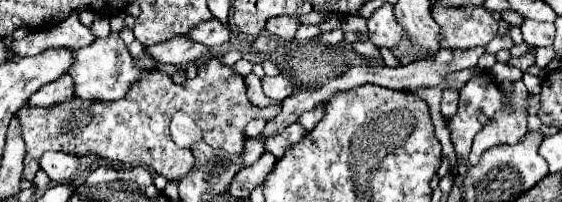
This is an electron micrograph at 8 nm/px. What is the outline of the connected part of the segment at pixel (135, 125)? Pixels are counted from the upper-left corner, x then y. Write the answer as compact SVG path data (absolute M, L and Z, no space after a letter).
M216 58L204 61L198 67L198 75L188 79L184 85L176 85L172 77L162 71L146 71L136 87L132 87L126 97L114 103L80 101L74 97L72 101L54 105L50 109L38 109L30 105L22 107L18 117L22 123L22 137L26 141L24 179L34 179L36 171L40 169L40 157L46 151L64 151L70 155L100 155L134 167L150 167L168 181L180 181L194 167L196 159L190 149L180 149L170 139L168 125L176 111L188 113L200 125L210 147L224 149L228 153L242 153L246 123L256 117L266 121L274 119L280 113L280 105L252 105L246 97L242 75L238 75L234 67L222 65L220 59Z

